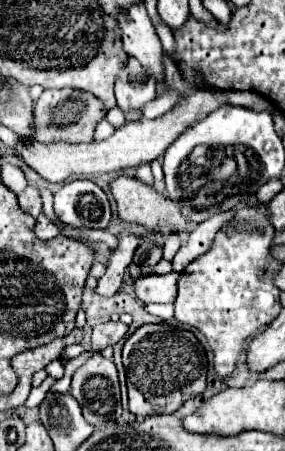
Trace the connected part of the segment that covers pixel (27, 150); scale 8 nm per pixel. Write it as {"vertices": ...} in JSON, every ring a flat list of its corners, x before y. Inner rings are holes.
{"vertices":[[198,90,196,94,188,96,188,102,184,102,184,110,174,110,166,112,160,118,154,120,140,120,140,122,126,122,120,126,110,138,102,142,88,142,88,144,48,144,40,146,38,142,20,142,16,152,24,158,24,162,34,168,44,180,48,182,62,182,68,180,70,176,80,176,80,174,104,174,104,172,118,172,124,168,140,166,140,164,150,164,156,158,162,158,170,142,174,142,190,124,212,112,220,102,234,102,234,106,248,106,254,110,268,110,268,104,264,98,260,98,254,92,228,92,220,98,216,98,210,90]]}

